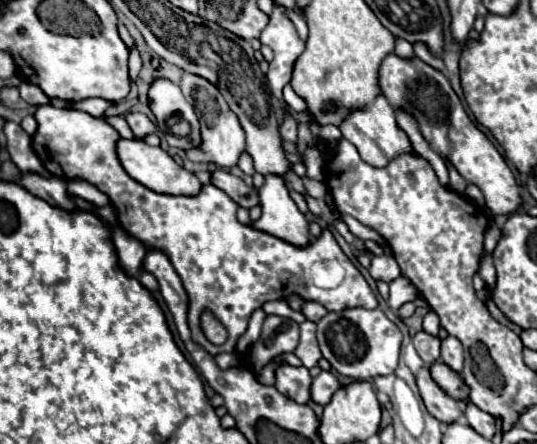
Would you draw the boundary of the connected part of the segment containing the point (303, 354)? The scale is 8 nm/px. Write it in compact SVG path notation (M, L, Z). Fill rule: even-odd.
M306 320L304 323L300 323L299 328L299 343L294 355L302 361L304 367L312 369L322 359L322 353L320 353L320 347L318 347L318 341L316 340L316 323Z

